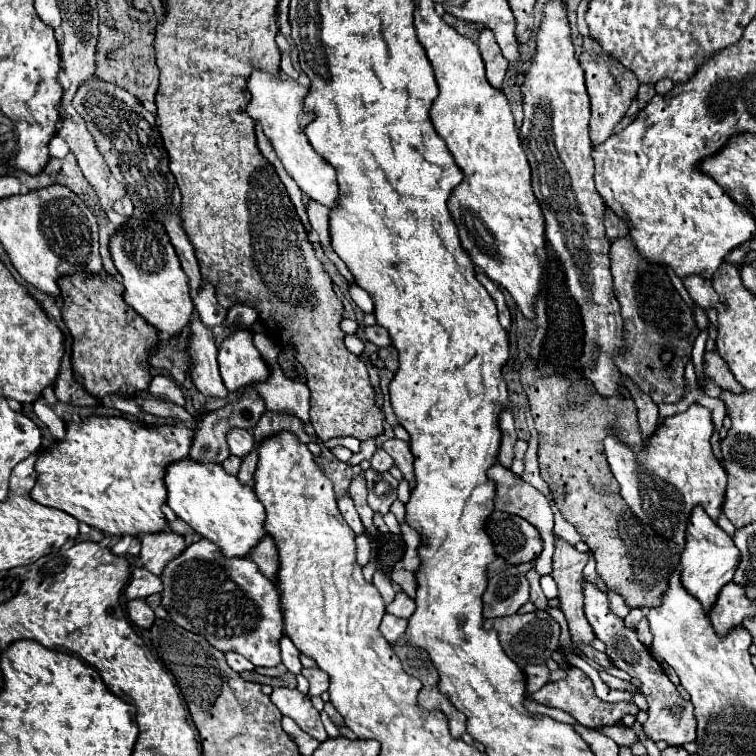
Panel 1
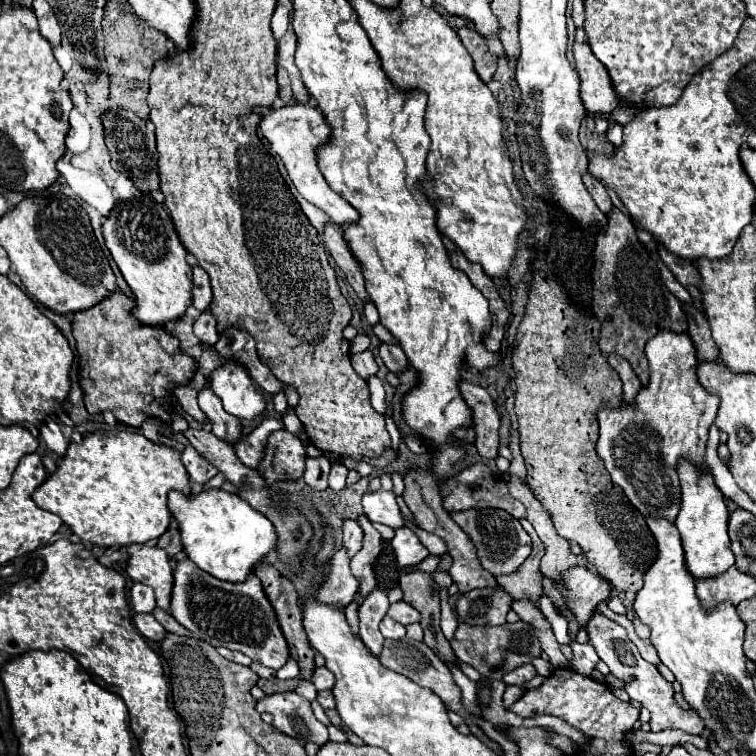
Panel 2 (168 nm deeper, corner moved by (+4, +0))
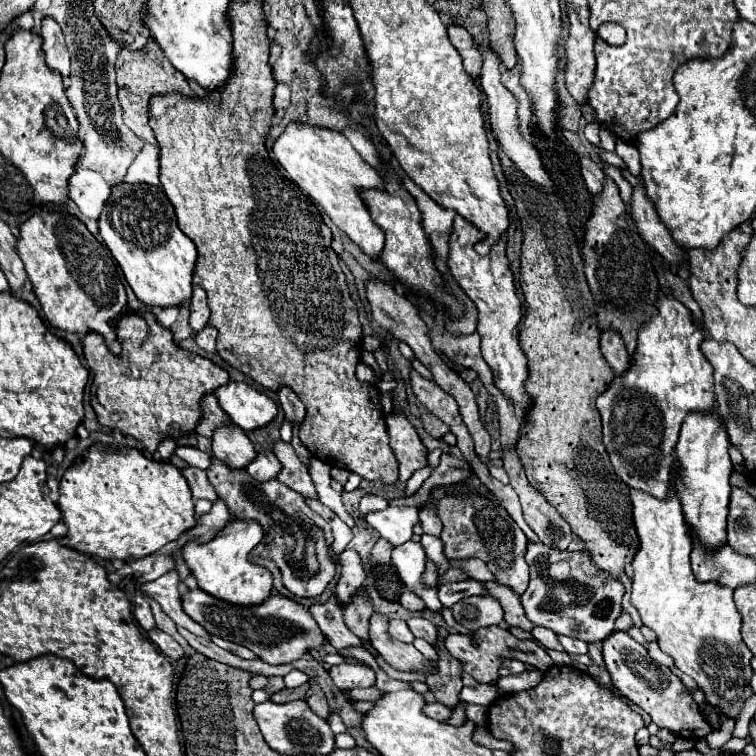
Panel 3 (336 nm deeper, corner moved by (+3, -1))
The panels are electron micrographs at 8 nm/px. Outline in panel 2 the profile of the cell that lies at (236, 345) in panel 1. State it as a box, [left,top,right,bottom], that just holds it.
[210,361,266,419]

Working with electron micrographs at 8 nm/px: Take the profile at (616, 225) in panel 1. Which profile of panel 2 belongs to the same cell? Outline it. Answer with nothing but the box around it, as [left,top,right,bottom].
[584,173,612,213]

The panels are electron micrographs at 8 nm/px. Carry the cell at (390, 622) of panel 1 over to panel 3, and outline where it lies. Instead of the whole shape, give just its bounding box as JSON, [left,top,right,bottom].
[389,620,415,642]

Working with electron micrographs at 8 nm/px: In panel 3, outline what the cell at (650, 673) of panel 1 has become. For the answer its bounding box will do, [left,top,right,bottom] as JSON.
[603,630,713,740]

